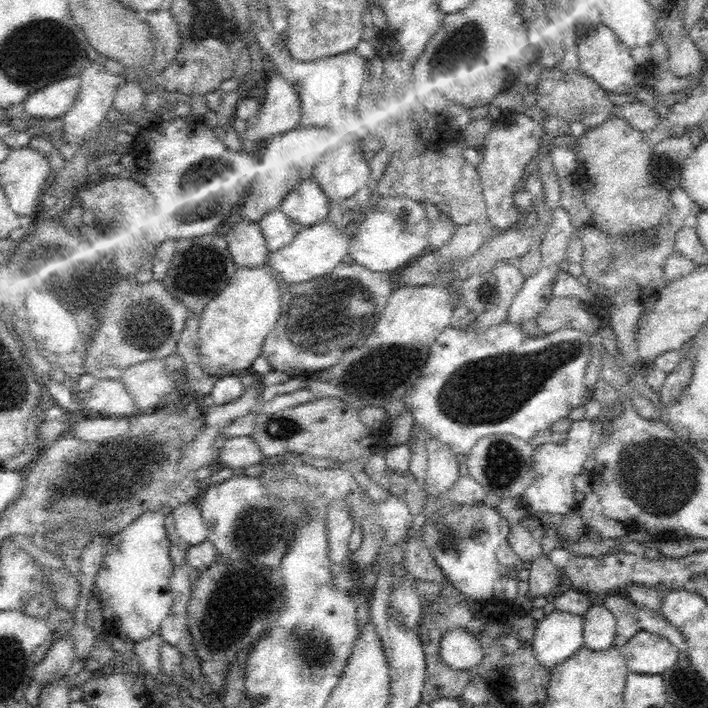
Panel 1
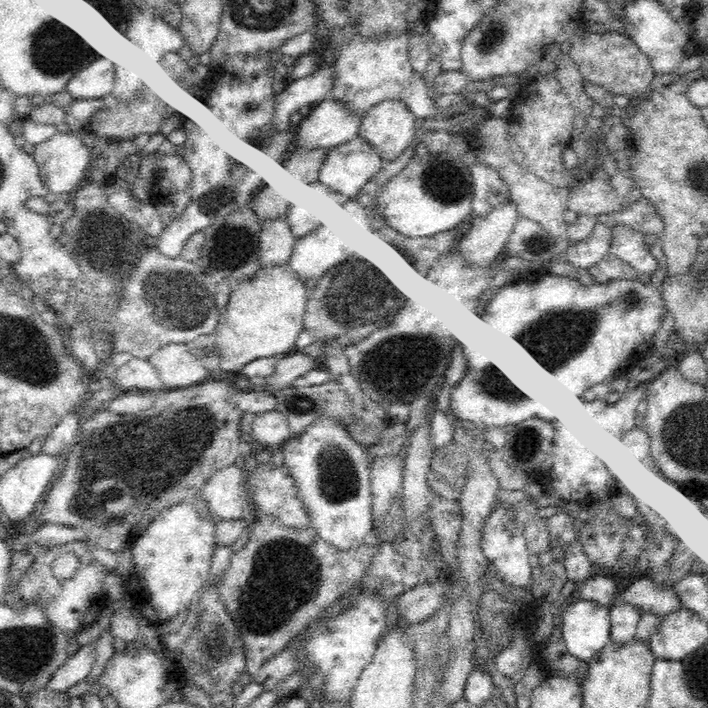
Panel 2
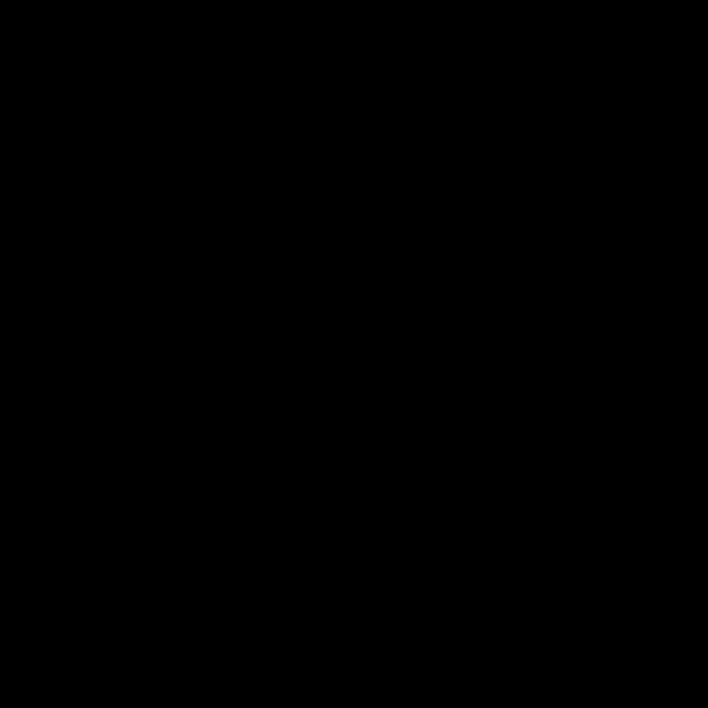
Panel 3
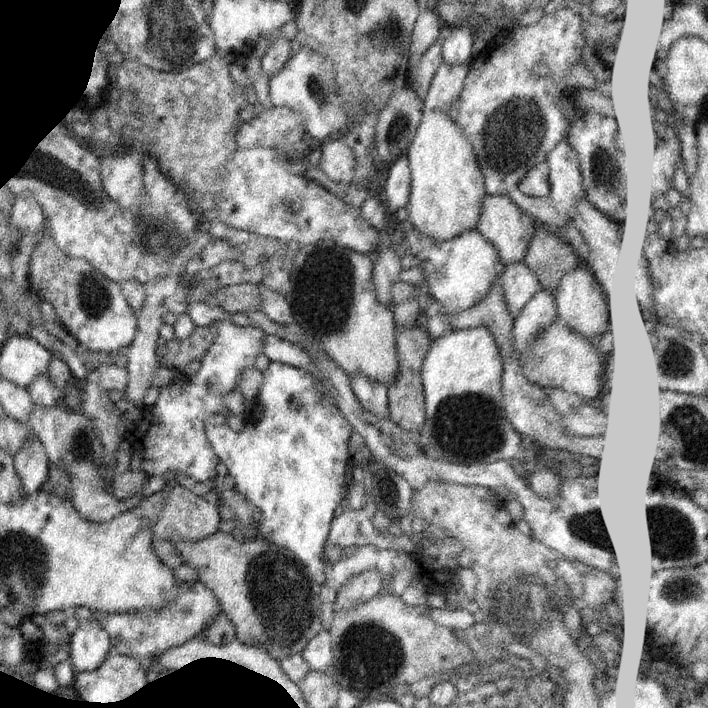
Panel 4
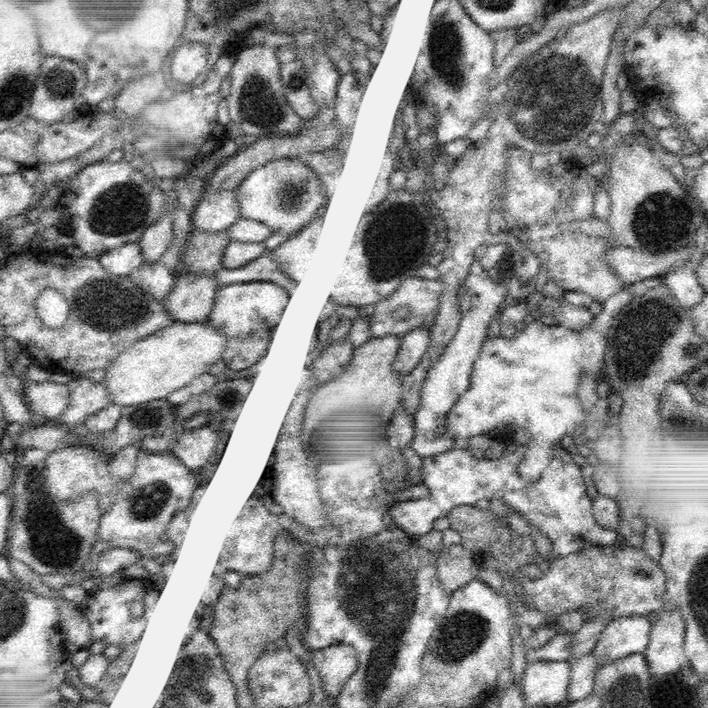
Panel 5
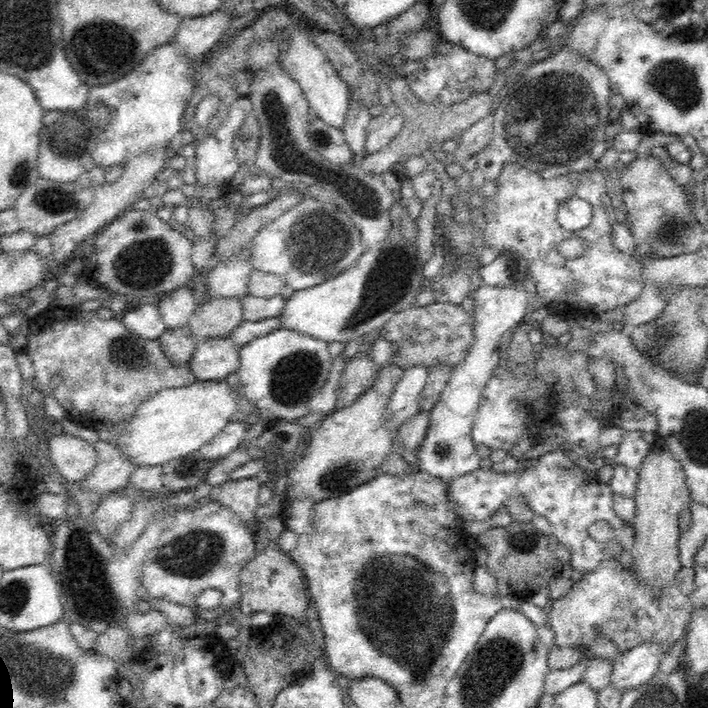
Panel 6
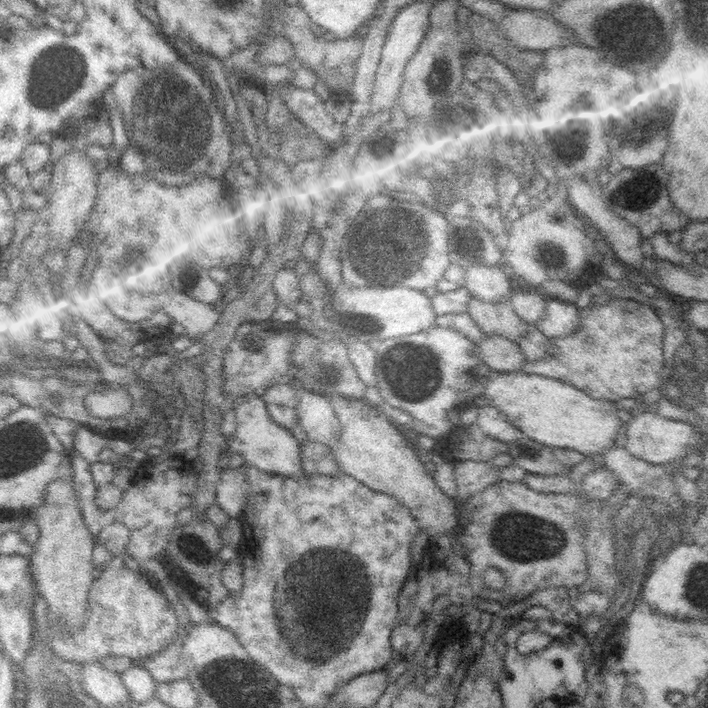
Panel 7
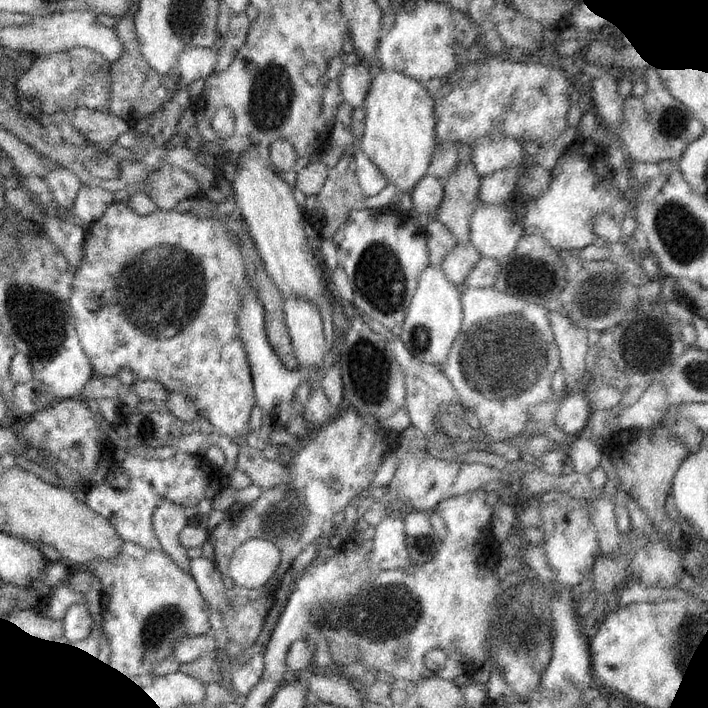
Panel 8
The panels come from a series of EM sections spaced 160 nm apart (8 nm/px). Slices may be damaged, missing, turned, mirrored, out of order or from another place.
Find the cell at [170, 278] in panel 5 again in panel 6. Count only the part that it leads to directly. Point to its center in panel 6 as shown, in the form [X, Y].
[178, 344]

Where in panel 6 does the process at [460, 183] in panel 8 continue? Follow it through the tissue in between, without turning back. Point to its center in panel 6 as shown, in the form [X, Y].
[218, 316]

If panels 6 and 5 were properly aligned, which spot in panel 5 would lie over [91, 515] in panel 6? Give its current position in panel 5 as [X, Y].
[53, 457]

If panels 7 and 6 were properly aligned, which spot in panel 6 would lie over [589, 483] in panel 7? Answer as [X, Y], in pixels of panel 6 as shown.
[131, 503]

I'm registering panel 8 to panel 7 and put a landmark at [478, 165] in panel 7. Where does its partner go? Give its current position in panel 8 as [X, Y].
[623, 299]

